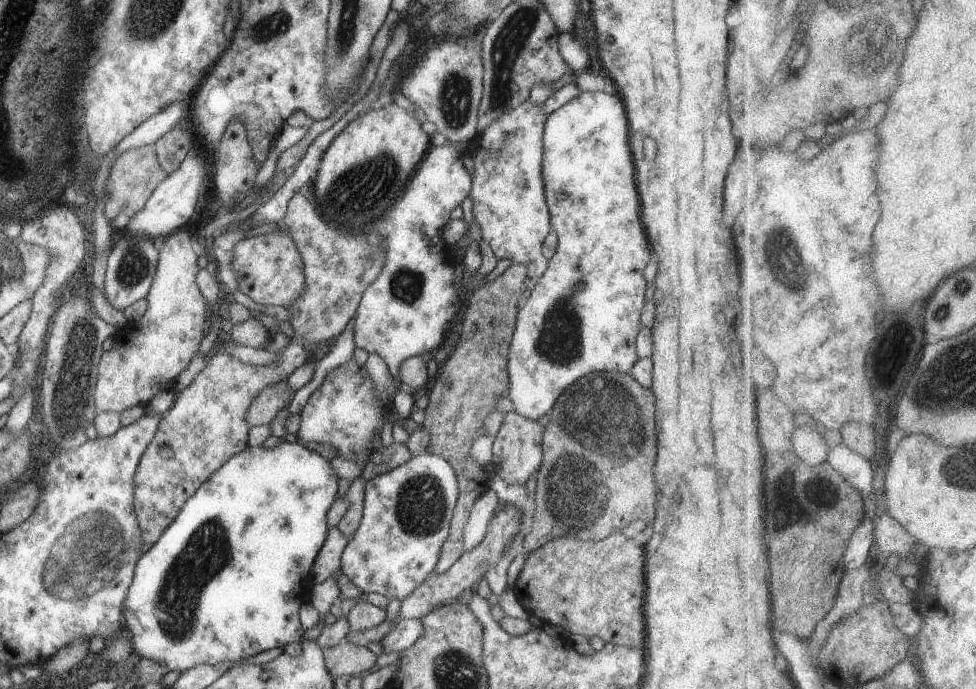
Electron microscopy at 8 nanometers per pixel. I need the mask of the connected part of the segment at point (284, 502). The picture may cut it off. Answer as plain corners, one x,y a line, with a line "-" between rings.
284,443
271,449
246,447
242,452
229,458
211,477
196,490
182,505
170,526
146,552
140,555
133,572
133,581
128,589
123,608
124,627
131,636
135,657
145,658
168,668
169,671
183,673
198,665
218,665
219,663
242,663
261,652
283,648
290,642
300,642
304,629
299,621
299,610
306,596
306,582
314,559
324,544
329,529
327,512
336,498
338,477
333,472
330,461
309,451
298,443

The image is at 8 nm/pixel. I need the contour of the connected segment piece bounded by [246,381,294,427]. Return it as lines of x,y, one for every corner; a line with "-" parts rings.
285,381
261,390
246,413
248,424
251,427
270,425
278,411
289,404
293,394
287,390

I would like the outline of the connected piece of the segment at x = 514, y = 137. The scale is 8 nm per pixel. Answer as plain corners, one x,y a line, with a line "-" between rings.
530,98
511,112
494,121
467,149
474,159
474,178
471,178
473,218
480,226
482,238
488,242
498,260
508,258
528,268
528,274
536,274
538,280
547,269
548,261
542,255
542,243
550,232
551,222
544,194
541,162
543,155
543,130
547,116
541,112
542,105
532,104

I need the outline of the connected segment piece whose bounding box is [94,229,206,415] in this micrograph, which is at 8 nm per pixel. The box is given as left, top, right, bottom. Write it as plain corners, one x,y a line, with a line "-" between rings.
182,229
175,230
165,238
150,290
145,296
148,302
146,312
132,326
126,328
126,340
114,342
112,348
101,356
94,391
97,412
112,411
120,415
126,408
145,408
160,390
170,390
174,387
176,378
198,352
200,341
206,332
206,301
197,285
200,266
190,239
190,235

